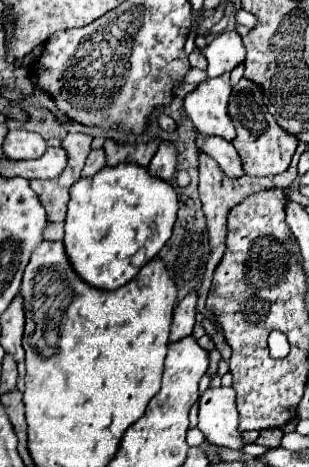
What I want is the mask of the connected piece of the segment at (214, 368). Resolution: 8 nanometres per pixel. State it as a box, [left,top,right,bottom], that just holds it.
[200,350,220,392]

